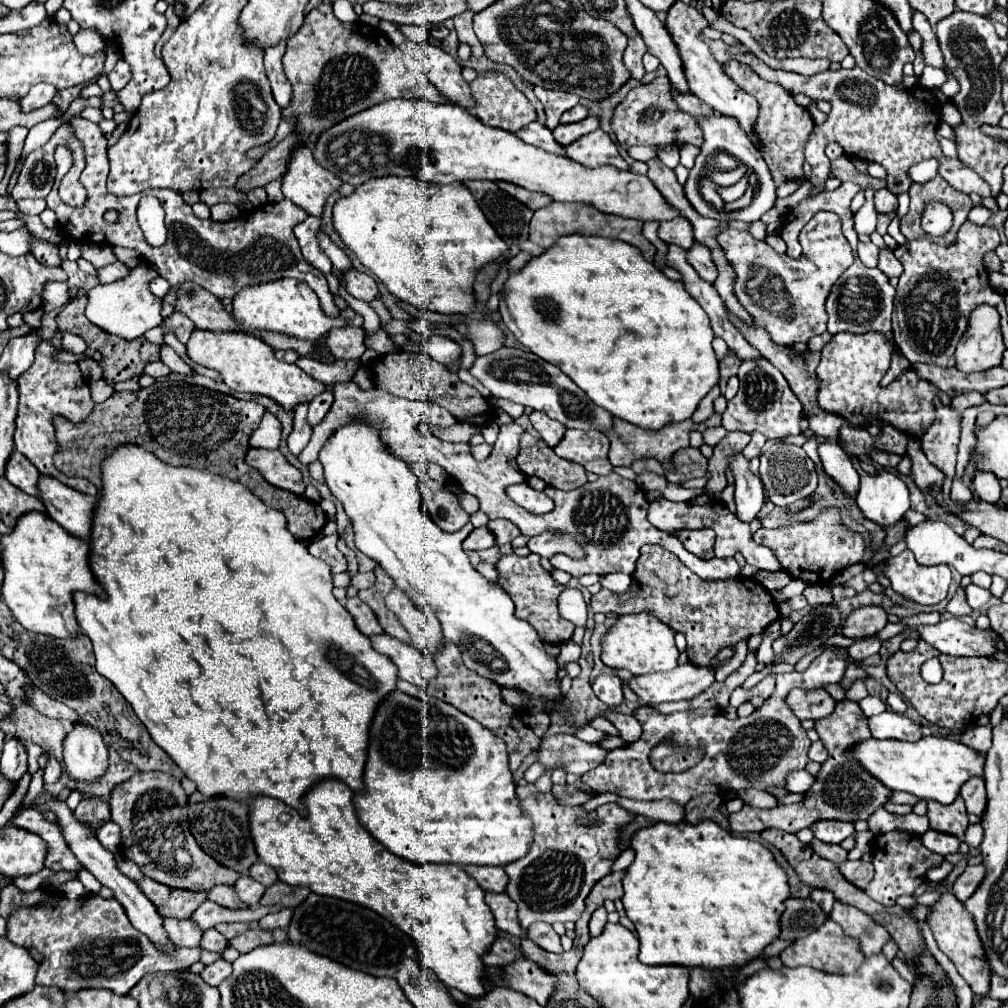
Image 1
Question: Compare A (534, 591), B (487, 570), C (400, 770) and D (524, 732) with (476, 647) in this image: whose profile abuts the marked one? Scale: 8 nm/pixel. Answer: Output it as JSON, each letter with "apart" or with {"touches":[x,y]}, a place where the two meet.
{"A":{"touches":[519,617]},"B":{"touches":[486,578]},"C":"apart","D":{"touches":[469,667]}}

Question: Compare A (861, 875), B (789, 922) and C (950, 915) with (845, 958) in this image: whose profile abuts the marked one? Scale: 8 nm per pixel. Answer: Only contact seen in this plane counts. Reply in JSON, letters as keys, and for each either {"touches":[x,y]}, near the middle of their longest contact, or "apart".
{"A":"apart","B":{"touches":[813,931]},"C":"apart"}

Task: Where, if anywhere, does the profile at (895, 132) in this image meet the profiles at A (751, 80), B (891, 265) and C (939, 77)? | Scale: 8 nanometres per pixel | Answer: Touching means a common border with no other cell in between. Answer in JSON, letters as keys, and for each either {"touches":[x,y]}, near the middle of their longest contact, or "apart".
{"A":{"touches":[763,77]},"B":"apart","C":{"touches":[924,87]}}

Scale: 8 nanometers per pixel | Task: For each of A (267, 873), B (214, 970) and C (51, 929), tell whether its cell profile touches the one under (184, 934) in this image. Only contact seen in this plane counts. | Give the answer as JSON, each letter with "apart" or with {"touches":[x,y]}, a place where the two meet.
{"A":"apart","B":"apart","C":{"touches":[185,946]}}

